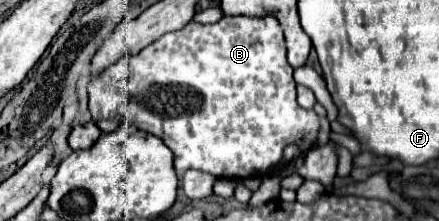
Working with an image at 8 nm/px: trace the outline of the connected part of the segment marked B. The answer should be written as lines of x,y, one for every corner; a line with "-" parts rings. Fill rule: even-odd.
223,16
215,24
189,22
185,28
155,40
137,56
123,56
103,74
105,112
97,112
97,126
101,132
115,132
121,124
129,122
161,138
175,156
173,164
177,174
195,168
217,178
241,180
273,170
281,162
283,146
291,142
303,142
307,148
315,144
319,118
313,110
305,110
297,104
293,68
287,62
281,26
273,16

